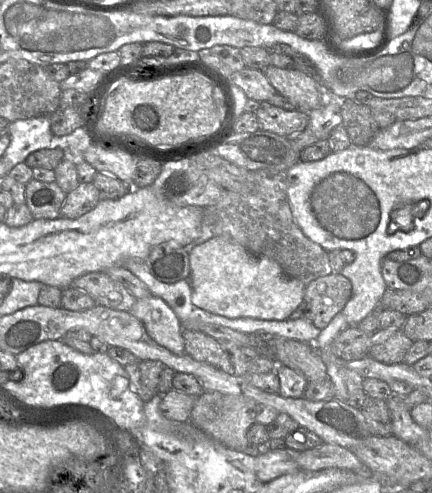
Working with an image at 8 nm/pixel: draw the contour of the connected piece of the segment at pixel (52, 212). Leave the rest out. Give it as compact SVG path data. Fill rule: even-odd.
M31 179L25 185L26 205L34 219L56 219L66 199L56 182L45 183Z

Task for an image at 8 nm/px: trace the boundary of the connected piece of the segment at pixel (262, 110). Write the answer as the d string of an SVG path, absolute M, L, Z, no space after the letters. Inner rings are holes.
M268 101L260 102L255 112L259 129L278 134L280 136L294 136L308 126L308 112L301 110L288 111L270 104Z

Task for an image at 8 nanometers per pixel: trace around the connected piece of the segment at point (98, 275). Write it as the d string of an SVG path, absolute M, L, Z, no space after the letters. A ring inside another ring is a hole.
M91 272L73 280L70 287L86 292L96 306L129 312L136 298L106 272Z

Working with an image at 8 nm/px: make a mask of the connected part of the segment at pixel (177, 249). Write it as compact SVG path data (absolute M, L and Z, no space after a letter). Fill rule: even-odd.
M174 241L153 247L145 262L150 274L163 283L176 283L190 275L189 253Z

